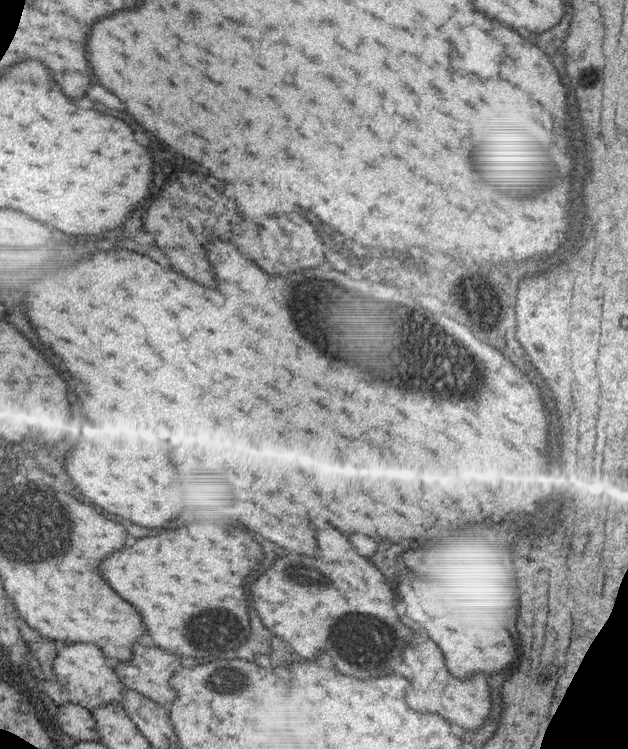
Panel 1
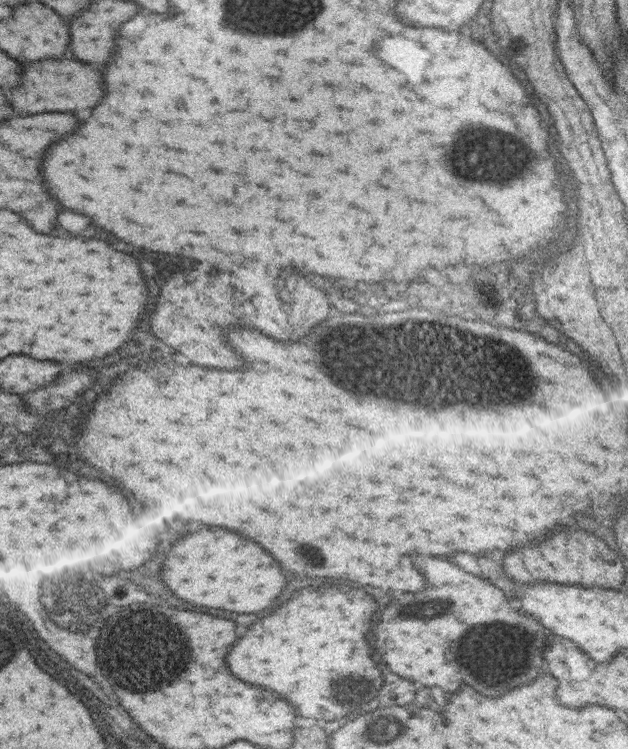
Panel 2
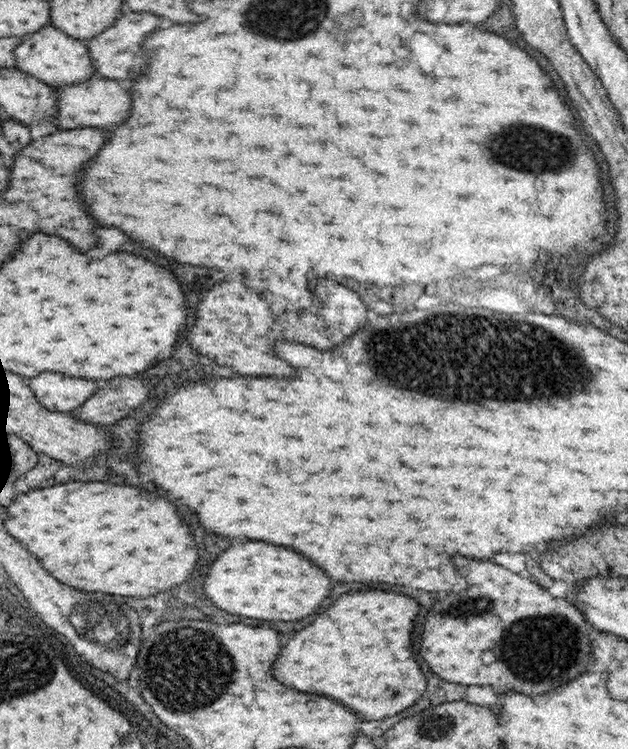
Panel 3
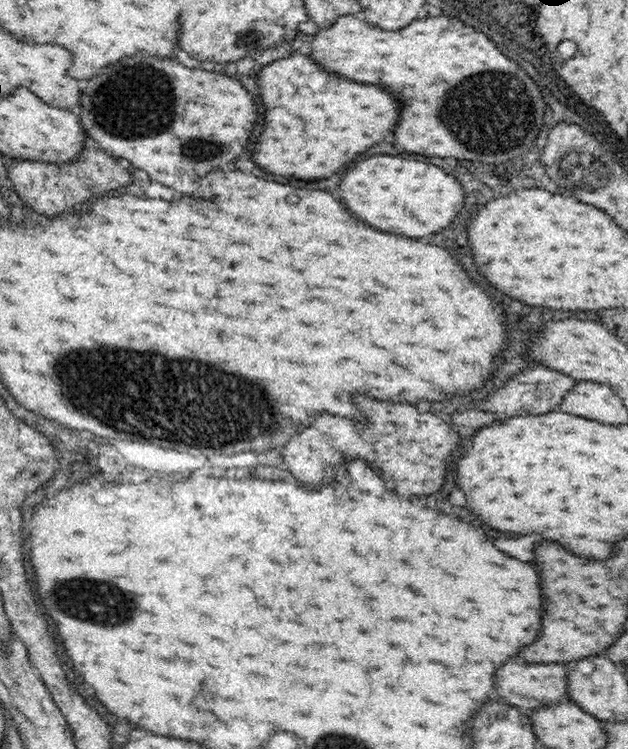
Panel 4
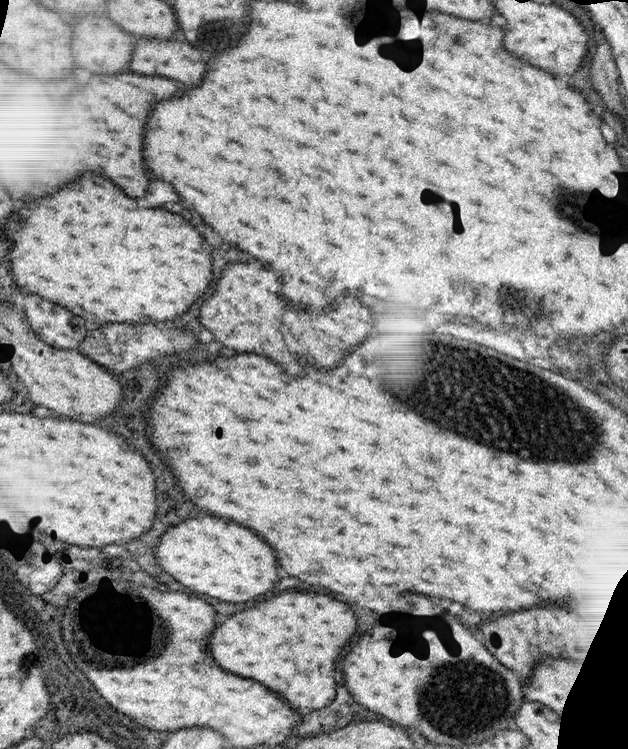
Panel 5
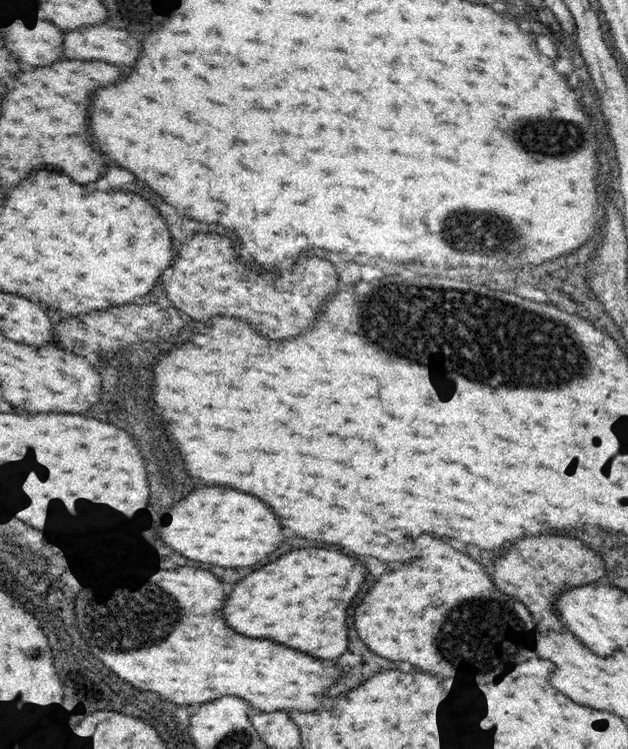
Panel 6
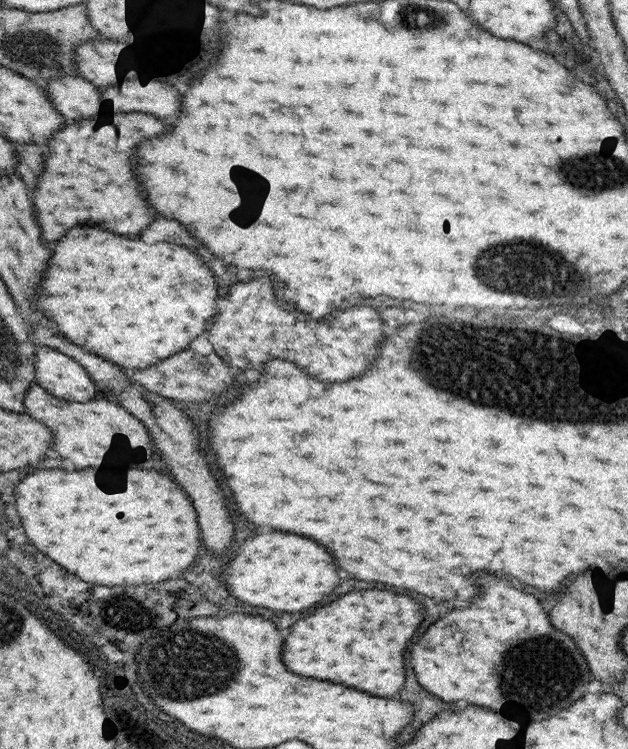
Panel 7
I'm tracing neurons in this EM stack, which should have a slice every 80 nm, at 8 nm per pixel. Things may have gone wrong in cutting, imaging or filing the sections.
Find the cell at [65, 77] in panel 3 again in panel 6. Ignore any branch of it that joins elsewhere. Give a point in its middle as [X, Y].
[72, 7]

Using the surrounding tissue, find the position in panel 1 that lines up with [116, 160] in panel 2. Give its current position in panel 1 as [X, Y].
[174, 57]

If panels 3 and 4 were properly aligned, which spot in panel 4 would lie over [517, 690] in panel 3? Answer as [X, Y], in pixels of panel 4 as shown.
[172, 67]

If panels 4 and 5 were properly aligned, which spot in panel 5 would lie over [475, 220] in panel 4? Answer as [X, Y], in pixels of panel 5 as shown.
[137, 521]

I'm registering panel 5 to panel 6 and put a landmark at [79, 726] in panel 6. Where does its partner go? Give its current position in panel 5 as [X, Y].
[62, 737]

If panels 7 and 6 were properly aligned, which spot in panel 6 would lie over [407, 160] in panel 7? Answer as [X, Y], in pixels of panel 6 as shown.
[378, 121]

